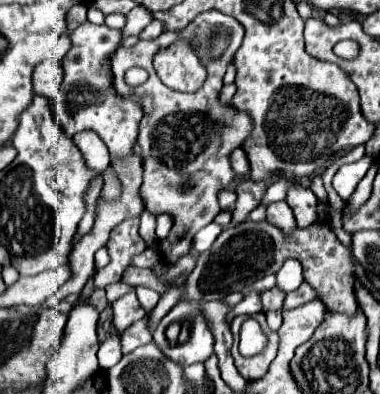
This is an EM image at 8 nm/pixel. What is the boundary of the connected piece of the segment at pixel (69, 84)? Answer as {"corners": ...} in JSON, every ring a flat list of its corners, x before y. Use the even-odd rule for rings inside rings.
{"corners":[[85,22,71,32,71,42,71,50,63,58,63,102,53,106,53,116,61,130,65,130,65,134,73,136,81,130,93,130,107,144,113,156,125,158,133,152,143,110,129,98,117,94,113,90,111,74,103,70,103,62,107,62,107,58,119,48,121,30,113,30,105,24,95,26,91,22]]}

